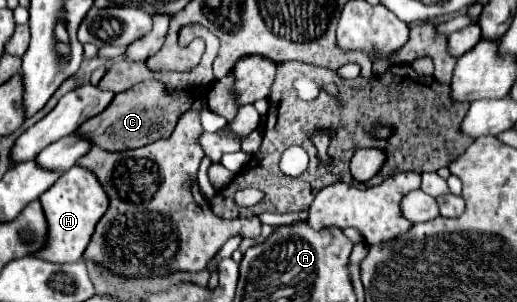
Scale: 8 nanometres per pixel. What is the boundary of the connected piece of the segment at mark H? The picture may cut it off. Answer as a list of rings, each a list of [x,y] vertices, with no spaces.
[[[72,166],[66,174],[58,178],[58,182],[52,188],[48,188],[40,196],[40,204],[48,222],[48,238],[38,252],[32,252],[32,256],[54,264],[78,262],[90,242],[96,222],[108,208],[108,196],[100,188],[100,182],[86,168]]]

